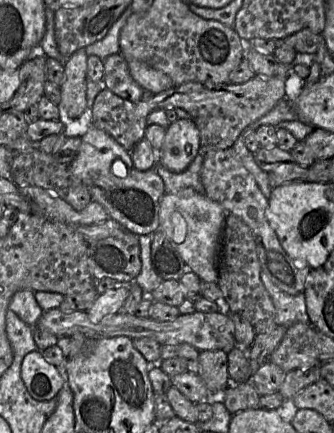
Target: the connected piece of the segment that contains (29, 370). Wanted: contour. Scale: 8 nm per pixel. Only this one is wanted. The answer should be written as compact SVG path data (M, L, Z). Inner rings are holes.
M39 350L29 352L23 358L21 378L30 396L37 401L57 397L63 385L58 367L49 364Z

